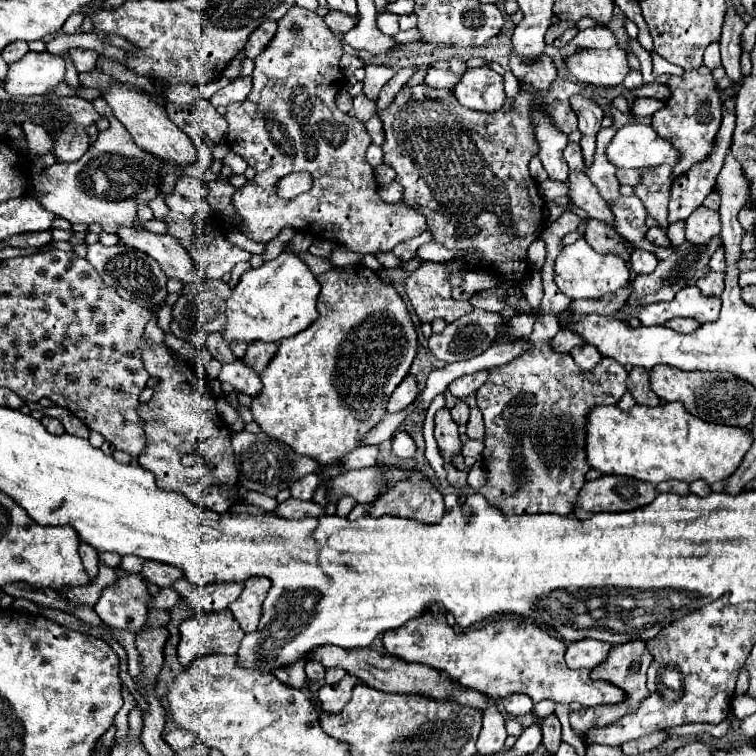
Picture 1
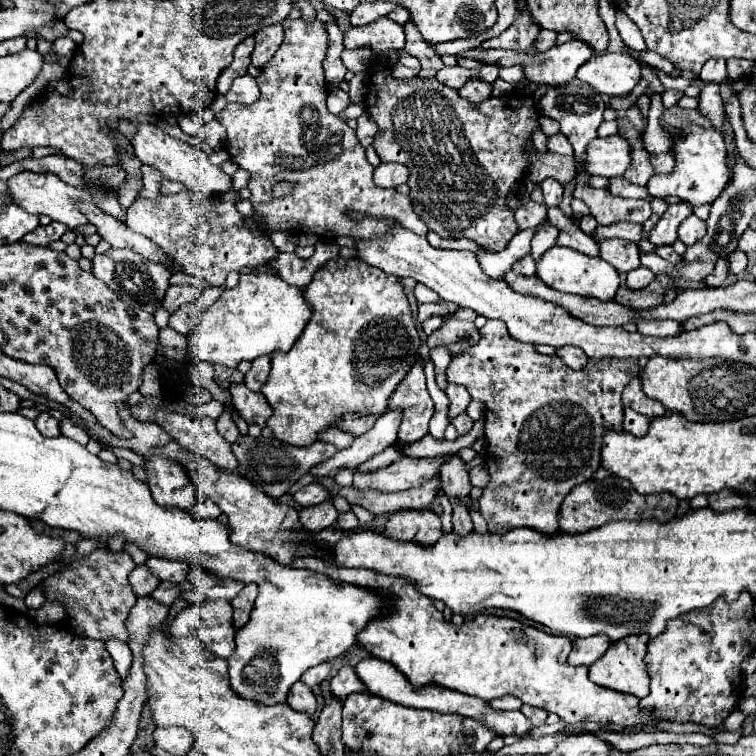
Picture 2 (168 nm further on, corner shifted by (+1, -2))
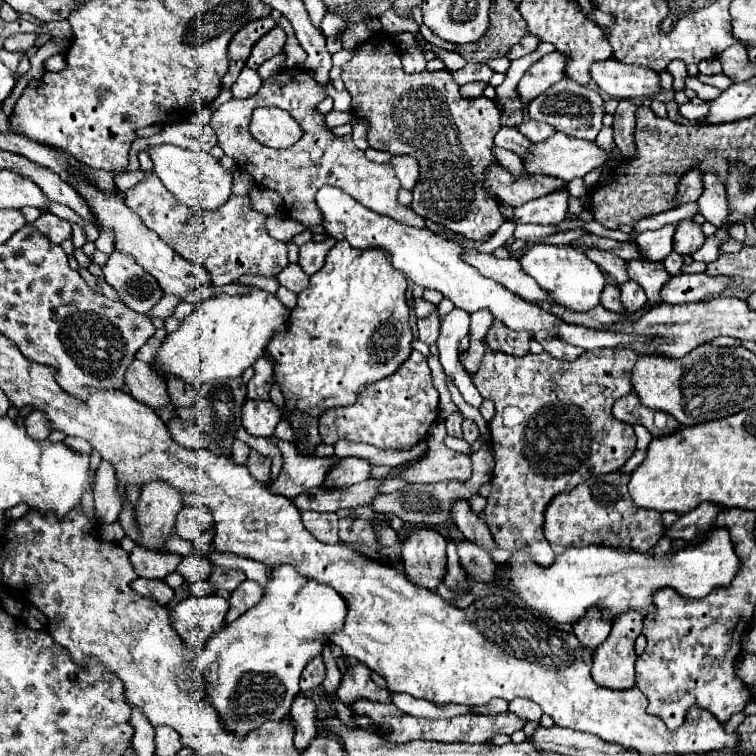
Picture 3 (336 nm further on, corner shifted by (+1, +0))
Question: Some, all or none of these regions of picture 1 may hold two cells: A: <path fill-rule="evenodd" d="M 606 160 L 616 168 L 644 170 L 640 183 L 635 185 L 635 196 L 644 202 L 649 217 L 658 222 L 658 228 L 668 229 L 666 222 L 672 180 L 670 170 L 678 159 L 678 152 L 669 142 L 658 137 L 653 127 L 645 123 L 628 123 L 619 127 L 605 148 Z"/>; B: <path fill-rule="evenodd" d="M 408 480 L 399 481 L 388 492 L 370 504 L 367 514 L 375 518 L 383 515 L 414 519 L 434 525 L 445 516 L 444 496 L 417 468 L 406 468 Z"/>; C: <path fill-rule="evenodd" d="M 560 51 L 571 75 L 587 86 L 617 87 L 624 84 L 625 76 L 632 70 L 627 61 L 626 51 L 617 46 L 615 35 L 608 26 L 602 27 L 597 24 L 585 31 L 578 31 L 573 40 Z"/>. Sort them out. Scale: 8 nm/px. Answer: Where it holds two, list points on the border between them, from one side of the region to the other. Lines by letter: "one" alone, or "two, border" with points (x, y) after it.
A: two, border (671, 167), (664, 163), (654, 167), (647, 167), (644, 170)
B: one
C: two, border (616, 45), (605, 49), (581, 48), (564, 60)

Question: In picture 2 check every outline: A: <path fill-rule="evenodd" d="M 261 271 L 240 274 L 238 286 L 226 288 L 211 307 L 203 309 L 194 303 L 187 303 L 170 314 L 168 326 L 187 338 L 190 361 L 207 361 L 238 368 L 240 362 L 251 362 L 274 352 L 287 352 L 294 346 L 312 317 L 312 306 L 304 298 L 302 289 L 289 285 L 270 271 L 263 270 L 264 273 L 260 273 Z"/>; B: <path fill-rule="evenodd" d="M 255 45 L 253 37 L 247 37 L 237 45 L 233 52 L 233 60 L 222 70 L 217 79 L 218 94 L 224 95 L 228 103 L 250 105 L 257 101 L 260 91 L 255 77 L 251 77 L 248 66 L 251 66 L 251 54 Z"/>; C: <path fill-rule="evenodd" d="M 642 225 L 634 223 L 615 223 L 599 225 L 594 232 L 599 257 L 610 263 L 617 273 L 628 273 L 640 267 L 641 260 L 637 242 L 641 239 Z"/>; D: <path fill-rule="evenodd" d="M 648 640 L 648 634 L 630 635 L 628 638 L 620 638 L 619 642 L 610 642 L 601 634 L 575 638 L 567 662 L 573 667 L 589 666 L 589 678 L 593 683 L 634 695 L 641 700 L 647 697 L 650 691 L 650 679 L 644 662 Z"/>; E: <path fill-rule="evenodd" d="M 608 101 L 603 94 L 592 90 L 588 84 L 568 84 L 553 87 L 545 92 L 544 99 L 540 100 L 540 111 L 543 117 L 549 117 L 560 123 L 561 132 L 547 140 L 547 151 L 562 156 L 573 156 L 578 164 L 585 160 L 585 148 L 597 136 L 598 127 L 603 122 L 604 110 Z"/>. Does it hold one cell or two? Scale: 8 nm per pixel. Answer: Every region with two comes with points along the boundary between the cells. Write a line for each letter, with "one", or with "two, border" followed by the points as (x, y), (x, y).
A: two, border (204, 309), (200, 315), (199, 322), (187, 338)
B: two, border (246, 71), (231, 83), (225, 96)
C: two, border (595, 239), (603, 236), (621, 237), (636, 243)
D: two, border (610, 642), (609, 647), (588, 665)
E: two, border (560, 132), (571, 145), (573, 156)

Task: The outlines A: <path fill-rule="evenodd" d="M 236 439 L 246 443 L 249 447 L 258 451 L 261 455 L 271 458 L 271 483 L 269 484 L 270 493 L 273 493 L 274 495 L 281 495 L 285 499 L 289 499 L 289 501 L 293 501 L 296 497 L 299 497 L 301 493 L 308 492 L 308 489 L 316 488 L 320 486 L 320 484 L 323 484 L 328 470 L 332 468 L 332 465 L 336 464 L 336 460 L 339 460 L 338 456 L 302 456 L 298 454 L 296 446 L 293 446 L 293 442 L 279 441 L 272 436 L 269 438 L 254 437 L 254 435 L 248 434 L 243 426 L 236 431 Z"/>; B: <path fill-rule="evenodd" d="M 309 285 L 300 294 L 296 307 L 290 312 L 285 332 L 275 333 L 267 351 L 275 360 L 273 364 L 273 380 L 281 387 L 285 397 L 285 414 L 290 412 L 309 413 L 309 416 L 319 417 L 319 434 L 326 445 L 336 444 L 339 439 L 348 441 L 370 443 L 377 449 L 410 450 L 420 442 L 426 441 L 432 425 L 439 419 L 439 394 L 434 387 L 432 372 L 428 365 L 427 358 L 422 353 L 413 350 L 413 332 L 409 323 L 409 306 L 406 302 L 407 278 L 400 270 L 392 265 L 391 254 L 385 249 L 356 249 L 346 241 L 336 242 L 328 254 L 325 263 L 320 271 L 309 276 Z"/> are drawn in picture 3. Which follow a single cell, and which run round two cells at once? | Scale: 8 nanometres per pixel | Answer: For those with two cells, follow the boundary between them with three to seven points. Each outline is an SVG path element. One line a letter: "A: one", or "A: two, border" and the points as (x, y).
A: two, border (268, 439), (276, 446), (283, 459), (279, 473), (271, 482)
B: two, border (413, 350), (390, 375), (365, 384), (359, 390), (354, 403), (326, 408), (318, 416)

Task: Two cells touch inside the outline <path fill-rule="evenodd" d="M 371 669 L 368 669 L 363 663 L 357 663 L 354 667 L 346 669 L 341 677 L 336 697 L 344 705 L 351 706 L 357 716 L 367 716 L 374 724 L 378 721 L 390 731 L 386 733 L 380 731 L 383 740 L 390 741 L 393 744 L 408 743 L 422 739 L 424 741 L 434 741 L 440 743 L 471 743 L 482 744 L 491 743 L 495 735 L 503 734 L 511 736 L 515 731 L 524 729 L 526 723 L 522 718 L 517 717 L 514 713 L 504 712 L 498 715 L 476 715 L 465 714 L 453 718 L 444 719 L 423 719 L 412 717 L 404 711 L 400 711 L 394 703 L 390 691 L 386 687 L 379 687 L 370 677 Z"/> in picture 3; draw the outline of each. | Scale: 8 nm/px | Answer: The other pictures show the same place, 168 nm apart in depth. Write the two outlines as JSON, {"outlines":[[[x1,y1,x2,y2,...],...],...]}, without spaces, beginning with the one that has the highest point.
{"outlines":[[[363,663,346,669,341,677,336,697,344,705,352,706,353,702,367,699,372,702,391,703,392,697,386,687,379,687,370,677,371,669]],[[360,699,359,701,353,702,351,707,357,716,367,716,374,724,378,724,378,721,380,721,382,725,390,727,390,731,386,731,385,733,382,730,380,734,383,736,383,740,390,741,393,744,408,743,417,741,418,739,440,743,487,744,492,742,492,738,495,735,503,734,511,736,515,731,524,729,524,725,526,725,522,718,510,712,500,713,498,715,465,714,453,718,423,719,412,717,412,715,400,711,392,702,380,703]]]}

